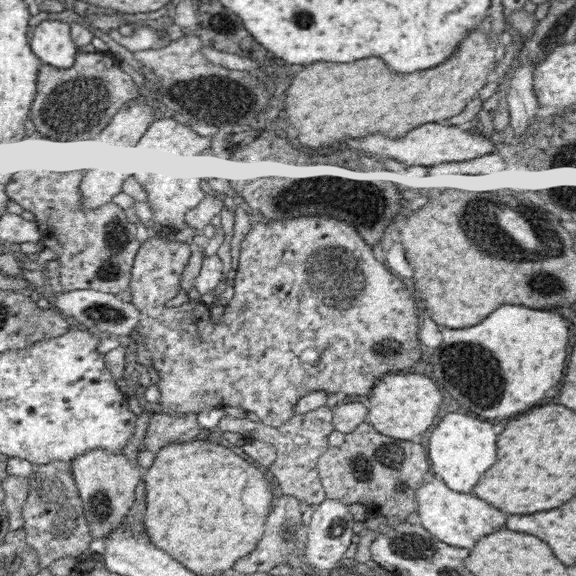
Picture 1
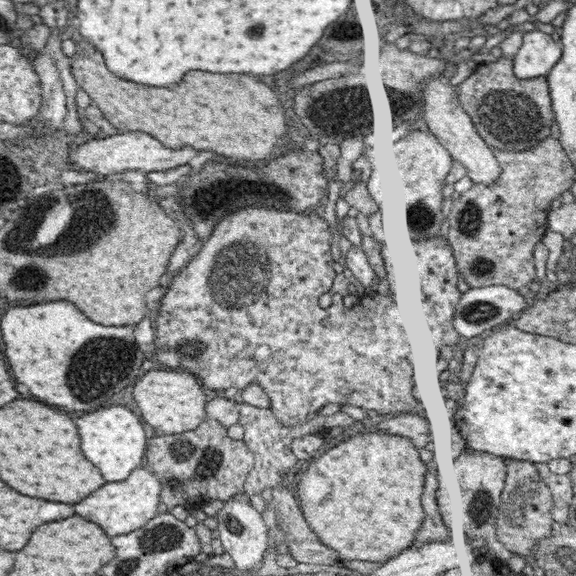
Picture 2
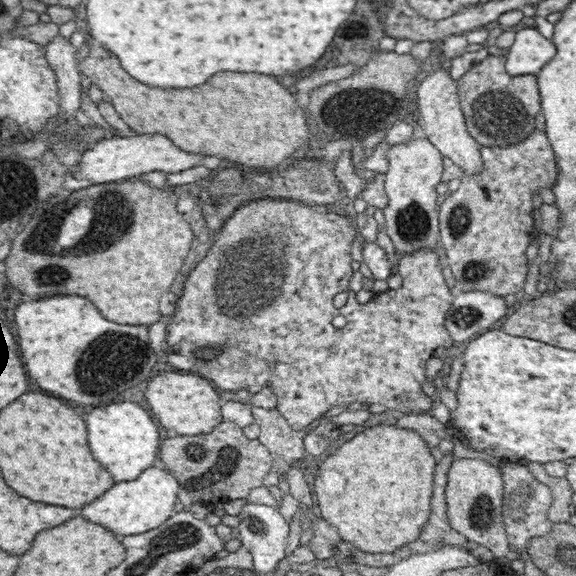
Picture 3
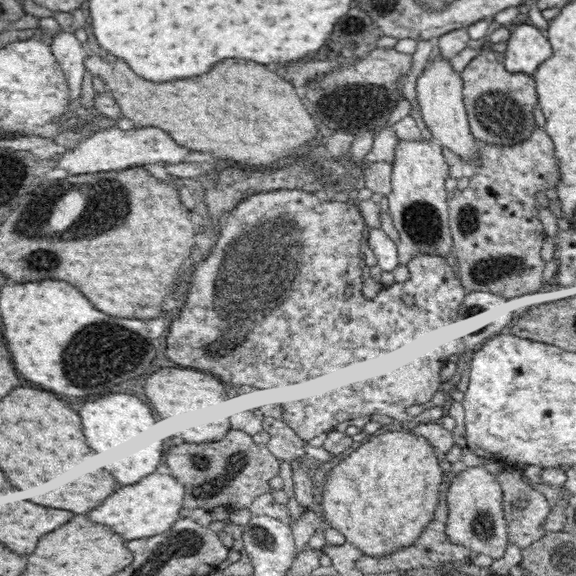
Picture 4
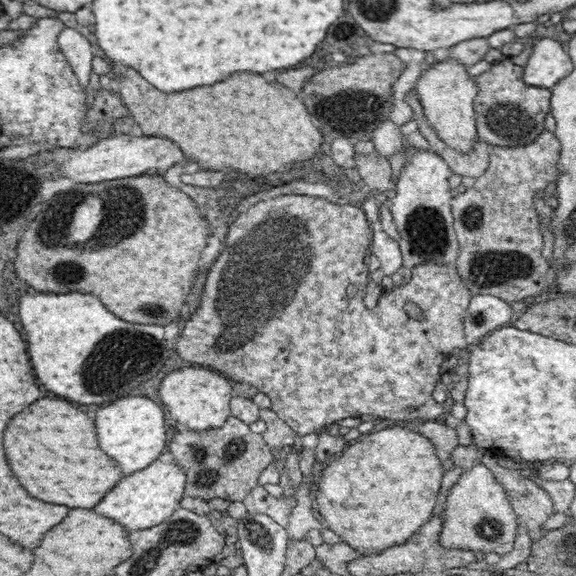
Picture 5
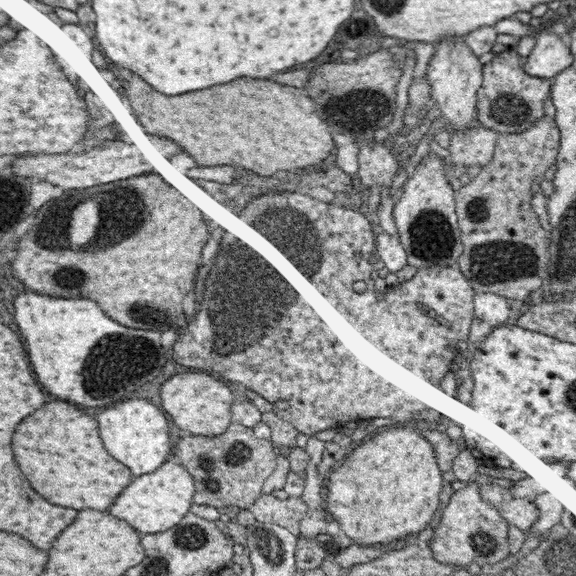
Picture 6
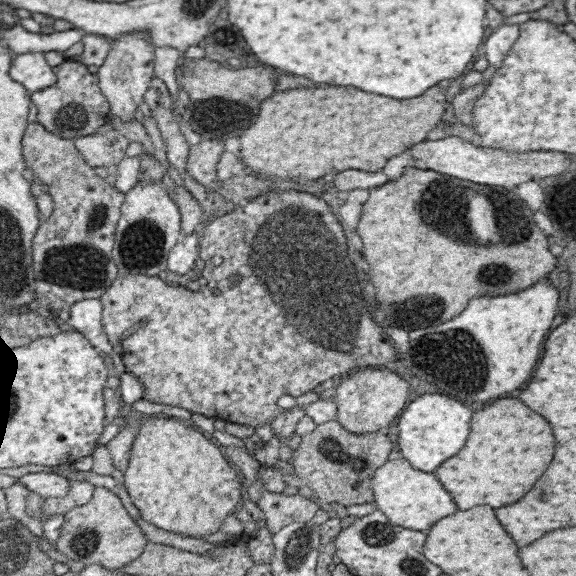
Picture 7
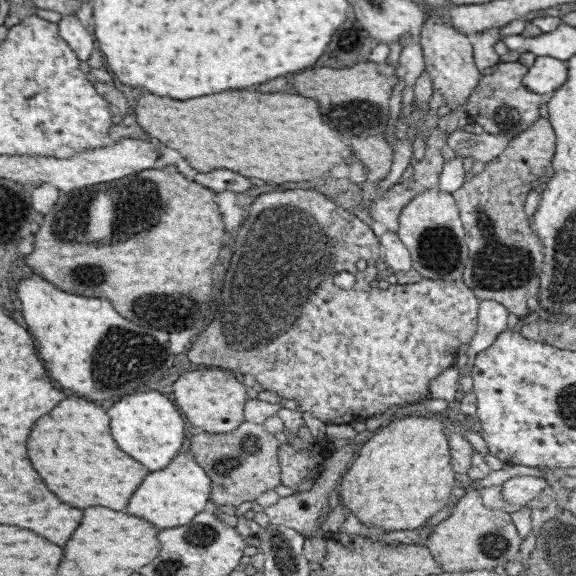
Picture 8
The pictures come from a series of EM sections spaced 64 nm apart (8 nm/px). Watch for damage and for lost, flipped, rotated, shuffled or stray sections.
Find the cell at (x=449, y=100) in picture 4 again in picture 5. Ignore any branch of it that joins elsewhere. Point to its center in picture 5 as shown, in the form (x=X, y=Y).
(x=445, y=93)

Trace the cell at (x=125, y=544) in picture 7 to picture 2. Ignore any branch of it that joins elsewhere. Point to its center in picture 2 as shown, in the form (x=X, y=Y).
(x=476, y=479)

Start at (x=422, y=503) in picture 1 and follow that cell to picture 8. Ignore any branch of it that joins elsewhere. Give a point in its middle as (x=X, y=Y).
(x=171, y=499)

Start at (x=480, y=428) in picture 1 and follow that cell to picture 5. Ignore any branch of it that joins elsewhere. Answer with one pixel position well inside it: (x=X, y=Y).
(x=132, y=430)

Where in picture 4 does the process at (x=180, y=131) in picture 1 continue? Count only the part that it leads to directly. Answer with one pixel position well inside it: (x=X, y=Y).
(x=418, y=208)

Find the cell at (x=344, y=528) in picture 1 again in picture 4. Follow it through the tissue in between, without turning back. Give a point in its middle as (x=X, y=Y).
(x=270, y=544)

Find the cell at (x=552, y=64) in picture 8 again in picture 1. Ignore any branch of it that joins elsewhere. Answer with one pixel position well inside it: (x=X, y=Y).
(x=51, y=43)

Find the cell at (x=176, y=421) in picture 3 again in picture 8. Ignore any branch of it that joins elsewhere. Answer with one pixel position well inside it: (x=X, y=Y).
(x=213, y=402)

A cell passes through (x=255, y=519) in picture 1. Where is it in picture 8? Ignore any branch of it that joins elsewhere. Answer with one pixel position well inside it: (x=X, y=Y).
(x=403, y=475)

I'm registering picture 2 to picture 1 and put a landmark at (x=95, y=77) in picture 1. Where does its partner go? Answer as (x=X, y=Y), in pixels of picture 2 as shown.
(x=490, y=86)

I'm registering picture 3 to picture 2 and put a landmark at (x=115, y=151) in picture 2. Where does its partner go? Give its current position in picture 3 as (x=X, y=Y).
(x=128, y=153)

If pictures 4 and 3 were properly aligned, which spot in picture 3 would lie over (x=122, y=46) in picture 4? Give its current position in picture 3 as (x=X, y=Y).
(x=122, y=51)

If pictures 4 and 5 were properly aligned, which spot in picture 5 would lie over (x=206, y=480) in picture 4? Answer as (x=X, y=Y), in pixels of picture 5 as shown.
(x=200, y=468)

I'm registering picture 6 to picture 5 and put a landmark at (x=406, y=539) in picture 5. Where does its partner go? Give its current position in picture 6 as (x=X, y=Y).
(x=406, y=543)

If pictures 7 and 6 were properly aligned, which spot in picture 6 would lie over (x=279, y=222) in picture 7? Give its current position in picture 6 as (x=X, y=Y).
(x=299, y=218)

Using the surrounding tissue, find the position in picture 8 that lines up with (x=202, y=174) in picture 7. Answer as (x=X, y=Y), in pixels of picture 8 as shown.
(x=373, y=174)

